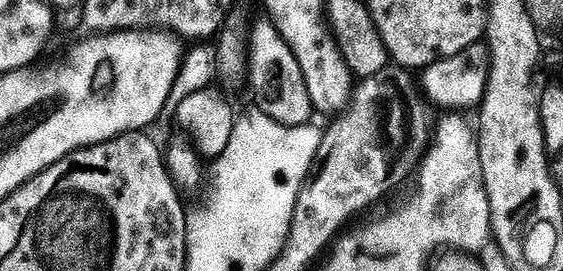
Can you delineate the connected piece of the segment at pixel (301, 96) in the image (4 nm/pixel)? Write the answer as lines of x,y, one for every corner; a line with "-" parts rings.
263,19
258,26
253,26
248,37
248,85
254,88
253,104
268,119
276,119
276,123
296,127
309,125
316,110
310,102
308,83
304,83
304,73
300,71
300,63
296,63
296,55
284,43
277,24
269,19

